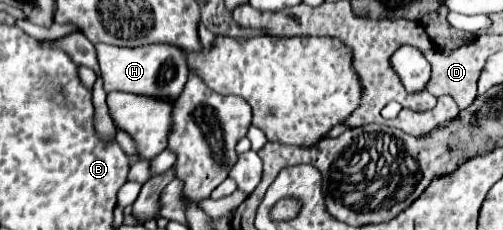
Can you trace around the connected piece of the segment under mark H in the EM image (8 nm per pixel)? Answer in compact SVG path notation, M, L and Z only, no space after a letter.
M96 44L96 52L98 52L98 62L104 76L106 92L120 90L120 92L132 92L132 94L174 98L174 96L180 96L188 80L186 52L170 44L150 44L140 48L118 48L108 44Z

